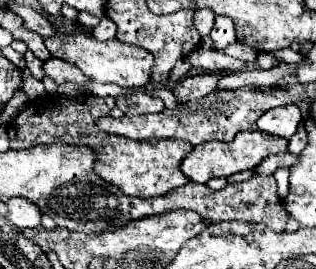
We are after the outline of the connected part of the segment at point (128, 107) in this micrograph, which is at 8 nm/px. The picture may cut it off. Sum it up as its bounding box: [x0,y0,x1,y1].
[117,92,165,116]

